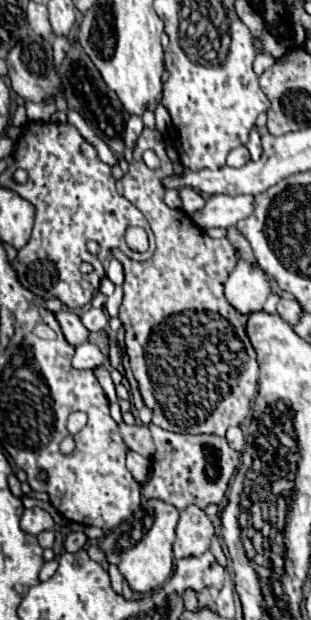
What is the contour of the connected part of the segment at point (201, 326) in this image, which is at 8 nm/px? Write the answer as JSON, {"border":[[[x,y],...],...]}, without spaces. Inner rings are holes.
{"border":[[[144,129],[134,147],[134,159],[130,163],[128,173],[118,181],[118,189],[122,185],[122,195],[134,203],[144,217],[148,219],[154,235],[156,235],[156,253],[150,261],[128,261],[126,255],[120,255],[114,249],[114,257],[124,265],[126,281],[124,281],[124,301],[120,305],[118,319],[126,329],[124,351],[130,359],[132,373],[138,381],[140,395],[146,407],[152,409],[154,417],[152,423],[174,433],[214,433],[224,435],[228,427],[240,425],[248,415],[250,403],[256,397],[256,381],[258,381],[258,363],[254,347],[246,335],[244,321],[224,299],[222,287],[230,271],[234,271],[236,251],[228,243],[228,239],[212,239],[202,233],[192,219],[180,211],[170,209],[164,203],[164,187],[162,177],[172,173],[172,161],[168,159],[162,139],[158,139],[156,131]],[[152,149],[158,159],[158,169],[148,169],[142,161],[142,153]],[[232,319],[240,319],[240,329],[234,325]]]}

